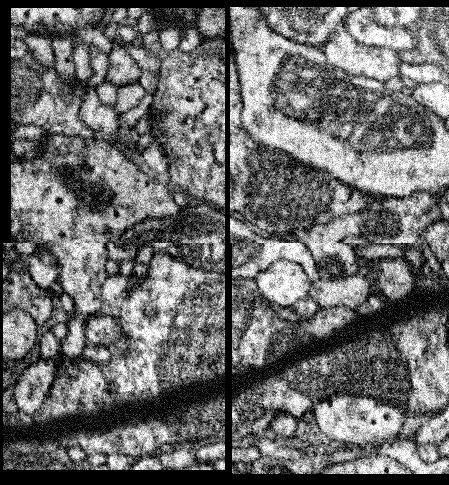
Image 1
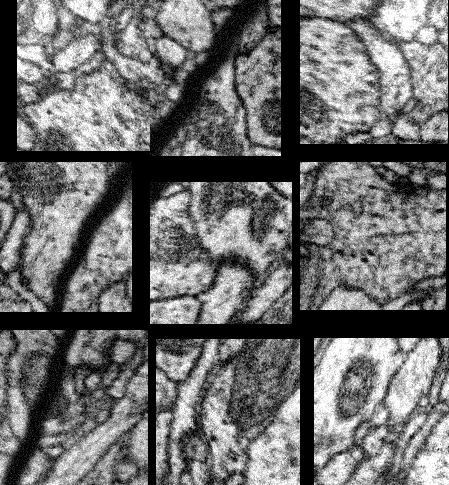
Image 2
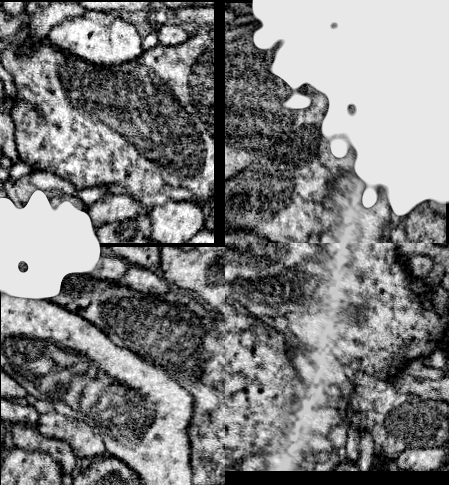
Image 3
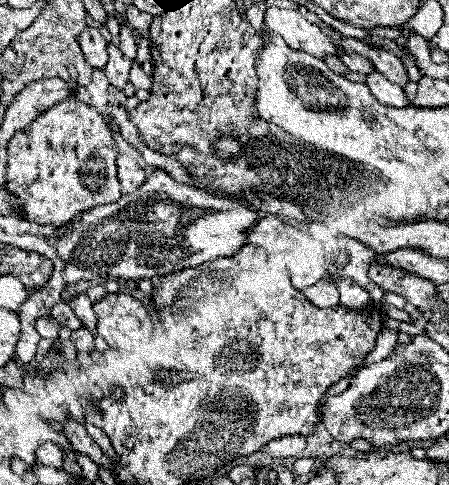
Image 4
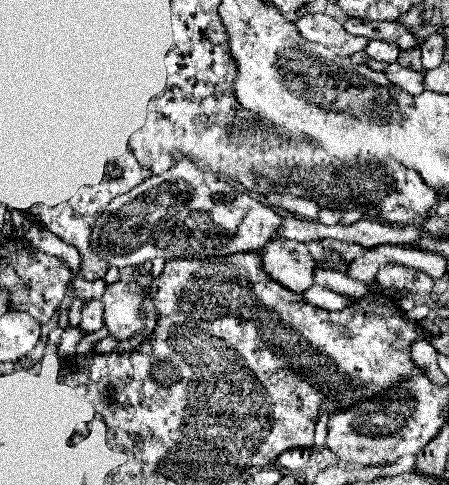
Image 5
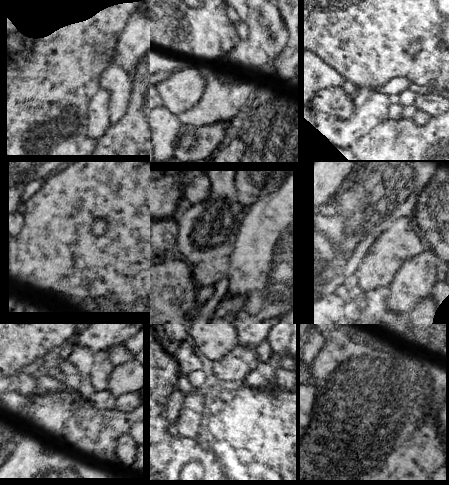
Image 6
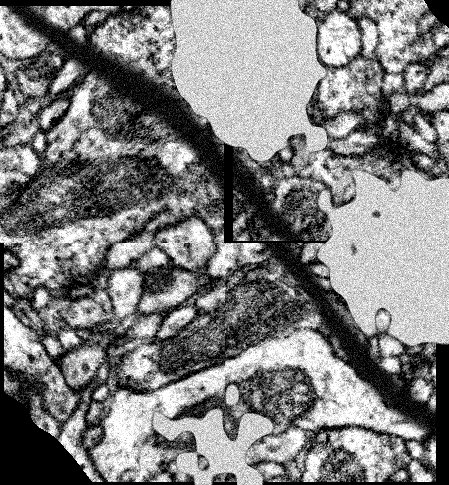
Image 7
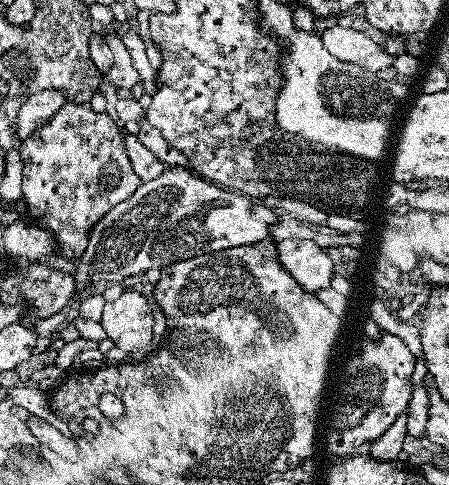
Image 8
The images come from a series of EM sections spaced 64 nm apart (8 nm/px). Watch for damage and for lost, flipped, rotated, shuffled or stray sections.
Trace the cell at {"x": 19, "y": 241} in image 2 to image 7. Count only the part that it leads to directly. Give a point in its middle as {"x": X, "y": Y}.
{"x": 49, "y": 115}

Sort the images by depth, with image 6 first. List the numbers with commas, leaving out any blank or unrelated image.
6, 1, 3, 7, 5, 8, 4, 2

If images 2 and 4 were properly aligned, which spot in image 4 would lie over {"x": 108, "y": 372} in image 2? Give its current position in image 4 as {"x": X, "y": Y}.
{"x": 379, "y": 311}

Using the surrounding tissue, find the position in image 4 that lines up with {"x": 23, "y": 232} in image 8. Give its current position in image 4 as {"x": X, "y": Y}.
{"x": 3, "y": 223}

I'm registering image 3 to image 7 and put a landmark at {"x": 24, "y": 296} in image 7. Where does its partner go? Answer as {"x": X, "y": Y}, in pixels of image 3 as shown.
{"x": 26, "y": 153}

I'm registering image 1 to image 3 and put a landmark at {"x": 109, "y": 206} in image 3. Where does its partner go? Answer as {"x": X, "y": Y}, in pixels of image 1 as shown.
{"x": 358, "y": 295}

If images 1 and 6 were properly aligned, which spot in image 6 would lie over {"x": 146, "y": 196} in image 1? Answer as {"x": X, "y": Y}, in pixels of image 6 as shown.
{"x": 6, "y": 363}

